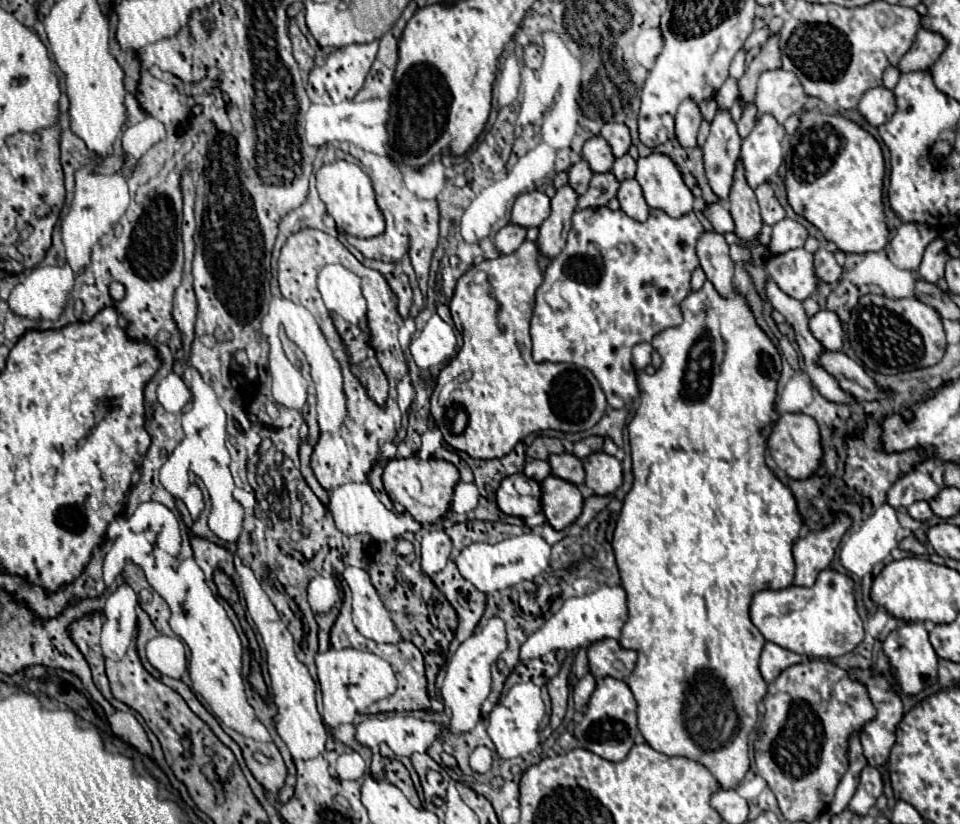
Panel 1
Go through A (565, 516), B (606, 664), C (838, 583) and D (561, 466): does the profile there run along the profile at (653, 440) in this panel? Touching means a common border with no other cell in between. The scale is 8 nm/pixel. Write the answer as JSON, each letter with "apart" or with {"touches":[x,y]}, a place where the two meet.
{"A":"apart","B":{"touches":[636,657]},"C":{"touches":[750,605]},"D":"apart"}

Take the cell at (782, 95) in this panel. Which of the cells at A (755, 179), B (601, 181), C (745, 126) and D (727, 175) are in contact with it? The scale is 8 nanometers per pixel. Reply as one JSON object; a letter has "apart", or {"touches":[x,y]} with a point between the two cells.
{"A":{"touches":[773,117]},"B":"apart","C":{"touches":[756,112]},"D":"apart"}

